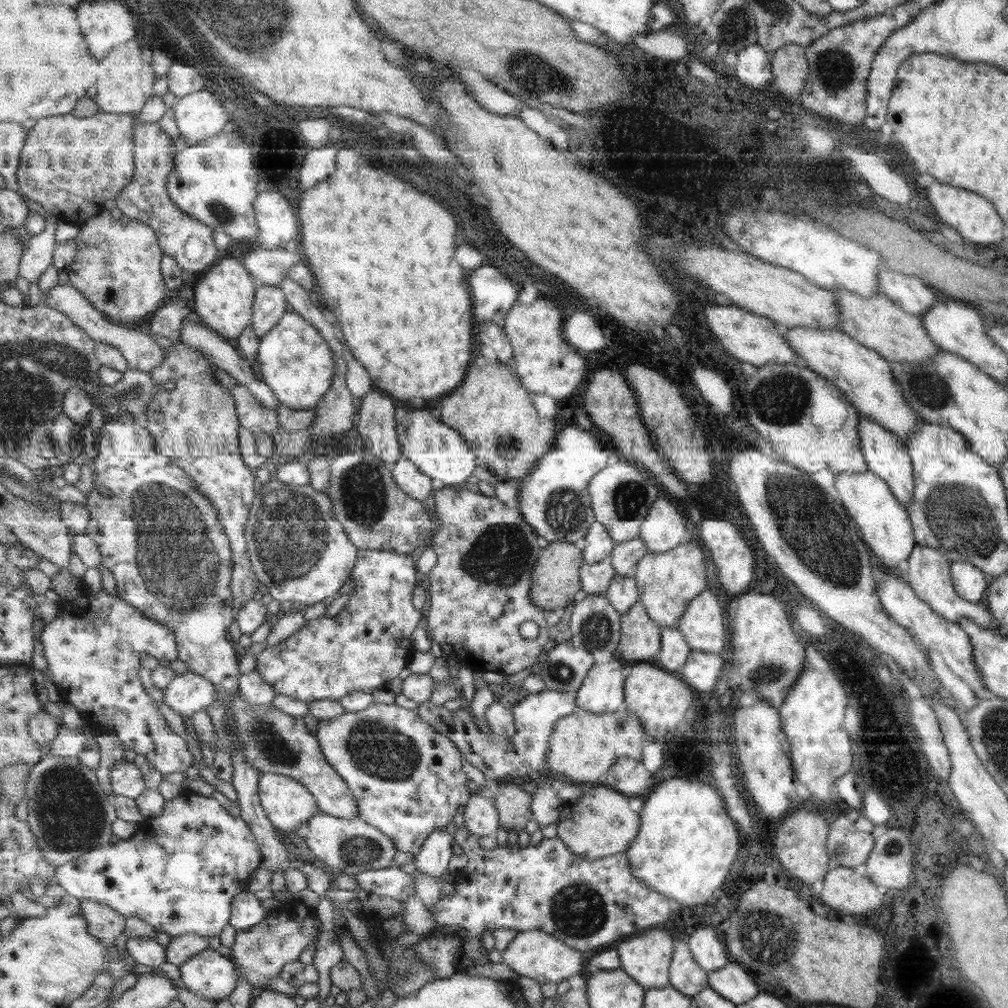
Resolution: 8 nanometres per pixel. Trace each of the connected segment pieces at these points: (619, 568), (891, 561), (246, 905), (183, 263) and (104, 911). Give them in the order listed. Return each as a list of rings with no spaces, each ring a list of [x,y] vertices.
[[[639,538],[616,543],[610,560],[615,571],[621,575],[635,577],[639,561],[649,552],[647,543]]]
[[[865,470],[857,474],[845,474],[845,472],[835,474],[833,485],[846,514],[859,527],[860,536],[874,554],[875,561],[879,561],[885,567],[893,568],[901,560],[907,560],[916,542],[913,539],[908,514],[903,506],[898,504],[897,498],[891,494],[887,484],[873,472]]]
[[[245,890],[241,891],[233,901],[230,925],[237,932],[243,931],[260,924],[266,916],[261,900],[255,896],[255,893]]]
[[[134,114],[134,141],[136,144],[136,176],[128,188],[115,200],[119,208],[129,219],[143,221],[153,228],[160,240],[160,248],[164,255],[175,258],[179,266],[186,272],[203,272],[211,269],[219,261],[219,250],[215,243],[217,230],[209,227],[182,210],[173,203],[168,188],[170,177],[176,170],[177,146],[175,140],[159,126],[159,122],[143,121]]]
[[[81,899],[81,909],[89,923],[89,933],[101,939],[103,943],[113,943],[113,940],[125,930],[125,916],[121,916],[121,913],[113,908],[93,900]]]

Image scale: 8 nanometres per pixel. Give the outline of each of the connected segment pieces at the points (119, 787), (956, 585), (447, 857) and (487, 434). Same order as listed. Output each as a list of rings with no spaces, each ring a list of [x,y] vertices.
[[[125,758],[121,764],[117,764],[112,772],[113,791],[116,795],[126,798],[139,799],[147,790],[143,780],[143,770],[134,763],[129,763]]]
[[[966,562],[950,563],[949,578],[955,593],[963,600],[972,603],[981,601],[981,594],[987,588],[987,582],[977,567]]]
[[[439,827],[435,829],[421,849],[416,854],[416,872],[428,874],[432,877],[441,878],[448,873],[449,862],[453,858],[453,843],[455,838],[449,830]]]
[[[479,354],[469,365],[466,376],[465,382],[461,383],[461,388],[451,391],[438,400],[435,405],[436,414],[443,423],[456,428],[465,437],[469,447],[476,452],[478,466],[492,472],[499,483],[527,478],[533,470],[537,469],[535,463],[549,452],[550,445],[553,450],[557,438],[557,422],[539,416],[539,410],[531,400],[533,393],[521,385],[521,379],[511,370],[510,362],[503,363],[499,358],[495,361],[489,360]]]

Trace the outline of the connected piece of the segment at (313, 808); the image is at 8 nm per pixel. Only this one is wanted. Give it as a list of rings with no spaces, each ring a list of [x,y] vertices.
[[[282,774],[260,776],[260,798],[279,831],[306,830],[309,820],[320,813],[315,796],[301,782]]]

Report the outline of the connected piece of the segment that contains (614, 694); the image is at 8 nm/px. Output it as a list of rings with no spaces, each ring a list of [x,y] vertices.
[[[611,659],[605,664],[595,664],[577,694],[579,708],[596,714],[606,714],[623,709],[626,705],[623,674],[624,663]]]

